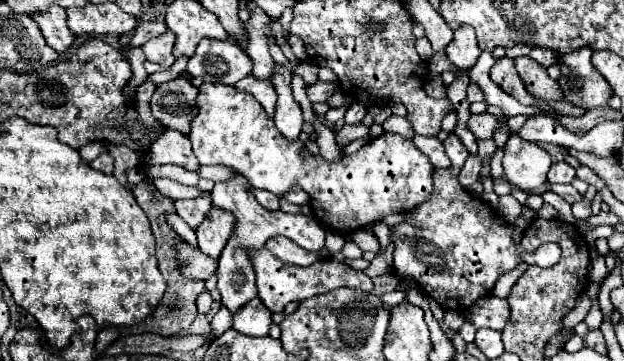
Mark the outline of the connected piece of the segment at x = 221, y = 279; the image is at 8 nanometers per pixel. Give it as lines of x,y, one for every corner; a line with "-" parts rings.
234,174
234,178
226,182
214,184
212,190
212,204
224,210
230,210
236,216
236,232
230,236
228,244
224,246
218,262
218,290
222,294
222,304
236,314
244,304
248,304
252,298
256,298
256,276
252,272
252,262
248,260
248,252
252,248
262,248
264,242
270,236
286,236
292,242
296,242
300,248
308,252
320,252
324,248
324,236
326,230
324,226
314,218
314,216
304,216
304,214
284,214
282,210
278,212
268,212
258,204
258,200
252,194
252,186
248,180
240,174

